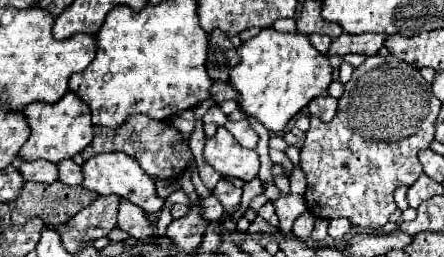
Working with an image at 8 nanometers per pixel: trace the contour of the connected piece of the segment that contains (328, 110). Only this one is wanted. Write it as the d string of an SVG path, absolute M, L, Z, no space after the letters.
M333 96L315 98L307 110L309 110L311 116L317 116L319 120L329 122L335 116L335 112L337 112L337 100Z

